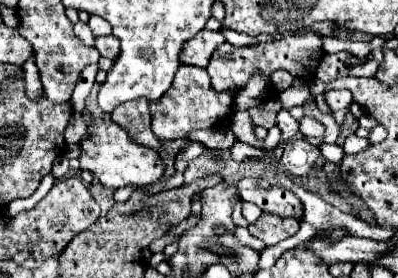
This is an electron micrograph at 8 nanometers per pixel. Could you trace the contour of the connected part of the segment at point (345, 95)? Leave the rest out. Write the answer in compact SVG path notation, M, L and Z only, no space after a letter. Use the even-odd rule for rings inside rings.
M329 90L329 92L325 92L325 100L333 112L349 108L353 102L351 92L347 92L347 90Z

